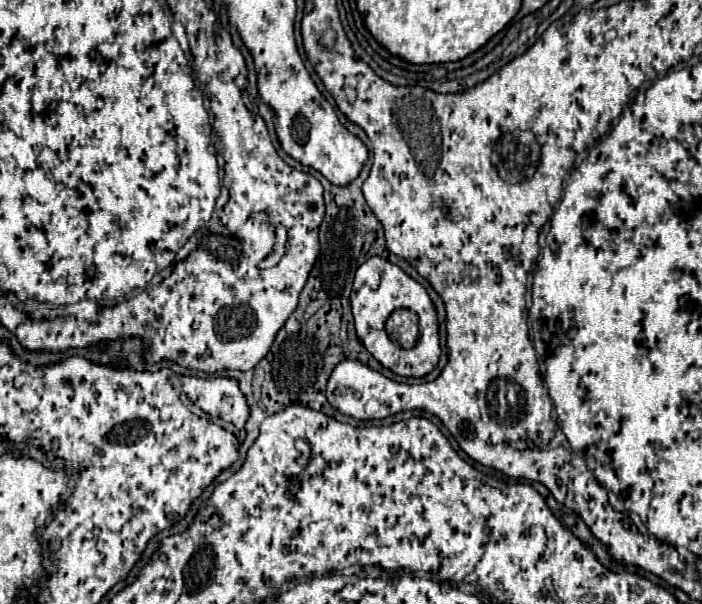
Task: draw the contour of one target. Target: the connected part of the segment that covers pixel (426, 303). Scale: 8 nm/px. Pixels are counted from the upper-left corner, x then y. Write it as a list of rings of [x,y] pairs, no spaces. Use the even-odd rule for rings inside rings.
[[[370,257],[356,271],[350,301],[352,301],[352,313],[360,341],[384,367],[388,367],[390,371],[402,377],[424,377],[438,365],[442,351],[440,351],[436,307],[430,295],[426,293],[426,289],[410,275],[406,275],[398,265],[392,265],[388,259],[382,257]],[[396,307],[408,307],[412,311],[418,311],[420,341],[412,349],[400,349],[400,345],[392,345],[392,341],[388,341],[388,335],[384,333],[384,321],[388,319],[388,313],[392,313],[392,309]]]

